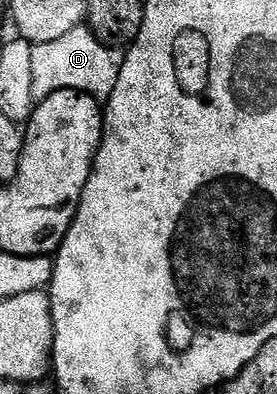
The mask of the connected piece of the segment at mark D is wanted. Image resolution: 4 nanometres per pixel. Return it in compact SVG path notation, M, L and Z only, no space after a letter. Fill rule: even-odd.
M86 25L69 29L69 33L57 37L57 41L36 43L32 49L33 97L38 101L61 89L73 89L105 101L117 86L117 77L121 77L123 56L124 52L120 48L106 47Z

